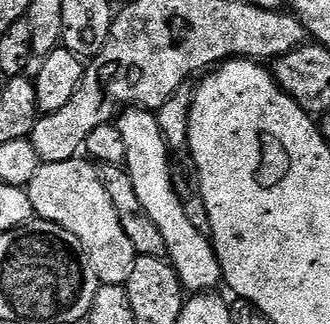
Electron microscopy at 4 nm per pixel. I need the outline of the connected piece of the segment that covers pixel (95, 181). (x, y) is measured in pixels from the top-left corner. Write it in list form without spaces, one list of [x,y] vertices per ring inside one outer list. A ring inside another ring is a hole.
[[[88,159],[42,164],[35,178],[31,178],[27,191],[33,211],[40,219],[55,222],[79,238],[100,283],[124,285],[127,278],[131,278],[131,266],[135,266],[137,251],[119,223],[119,214],[115,214],[115,206],[111,206],[111,198],[97,168]]]

